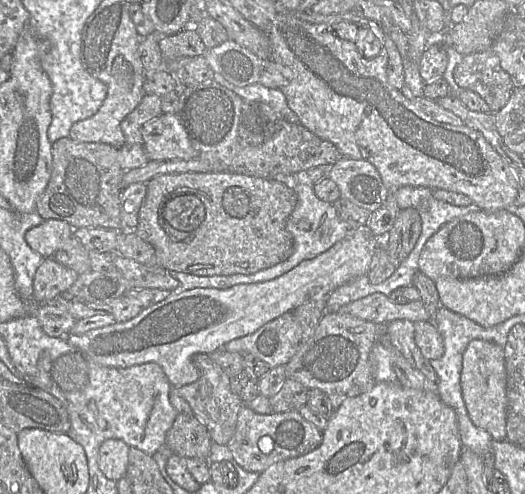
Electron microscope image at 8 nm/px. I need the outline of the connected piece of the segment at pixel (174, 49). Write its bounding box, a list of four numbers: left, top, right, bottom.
[158,29,207,60]

